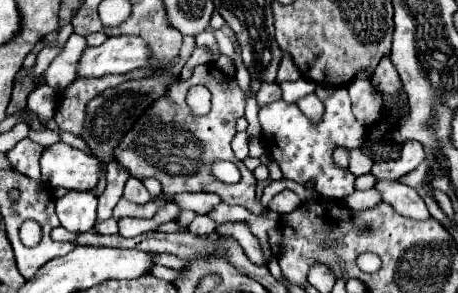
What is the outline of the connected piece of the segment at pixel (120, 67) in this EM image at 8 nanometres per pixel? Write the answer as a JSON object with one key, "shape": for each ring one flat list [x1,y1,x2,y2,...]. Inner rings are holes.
{"shape":[[115,36,97,48,87,48,79,64,79,76,129,74,133,70,149,68,151,50,139,36]]}

